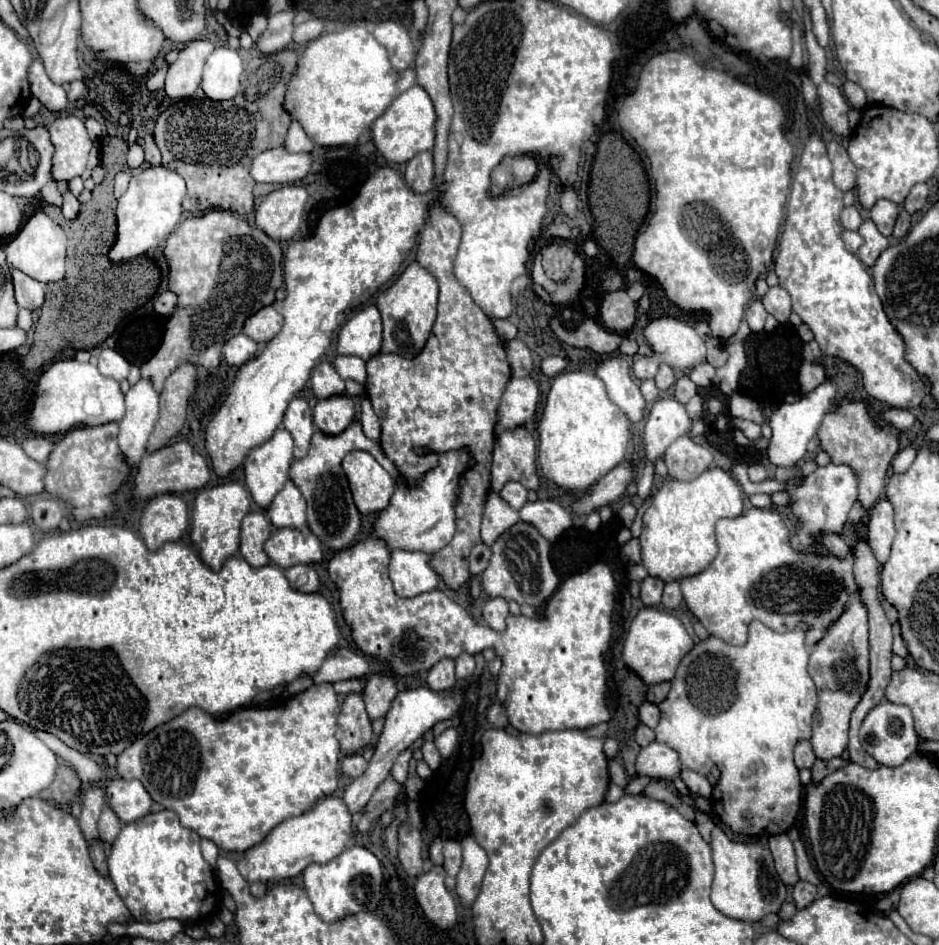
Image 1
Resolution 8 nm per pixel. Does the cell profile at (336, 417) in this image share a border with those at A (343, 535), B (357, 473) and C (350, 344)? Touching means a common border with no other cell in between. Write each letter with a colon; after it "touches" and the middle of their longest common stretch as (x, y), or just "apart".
A: touches (336, 433)
B: apart
C: apart

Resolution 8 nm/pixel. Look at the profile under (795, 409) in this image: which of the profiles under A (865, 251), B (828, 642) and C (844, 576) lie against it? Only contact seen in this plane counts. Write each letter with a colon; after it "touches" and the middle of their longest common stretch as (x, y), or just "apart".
A: apart
B: apart
C: apart

